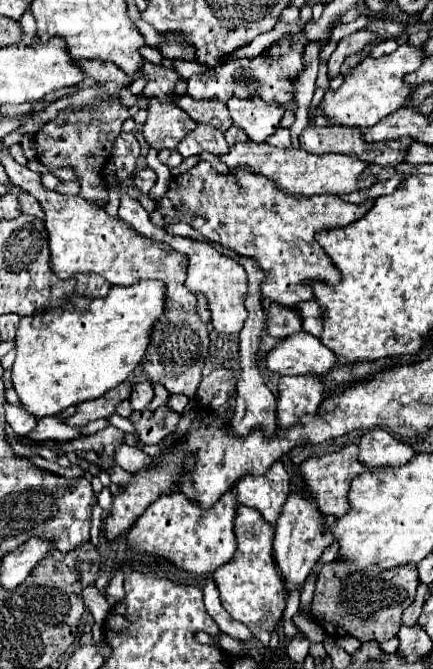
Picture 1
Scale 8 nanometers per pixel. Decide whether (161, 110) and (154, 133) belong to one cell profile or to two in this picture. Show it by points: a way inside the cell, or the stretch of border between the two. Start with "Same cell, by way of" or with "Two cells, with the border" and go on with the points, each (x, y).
Same cell, by way of (160, 122)

